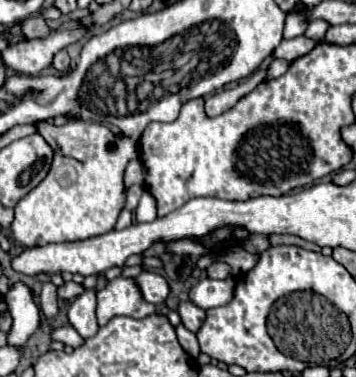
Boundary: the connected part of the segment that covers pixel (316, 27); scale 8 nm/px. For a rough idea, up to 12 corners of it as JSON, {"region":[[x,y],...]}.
{"region":[[327,21],[309,23],[305,37],[319,41],[329,29]]}

